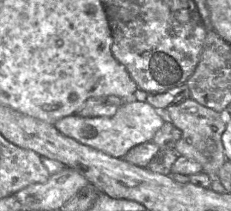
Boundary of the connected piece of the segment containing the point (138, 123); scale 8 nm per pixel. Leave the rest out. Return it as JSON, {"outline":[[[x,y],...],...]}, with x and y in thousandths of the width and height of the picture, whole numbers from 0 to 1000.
{"outline":[[[541,474],[476,555],[351,555],[316,540],[229,588],[268,635],[498,749],[532,749],[580,692],[654,668],[719,555],[632,479]]]}

